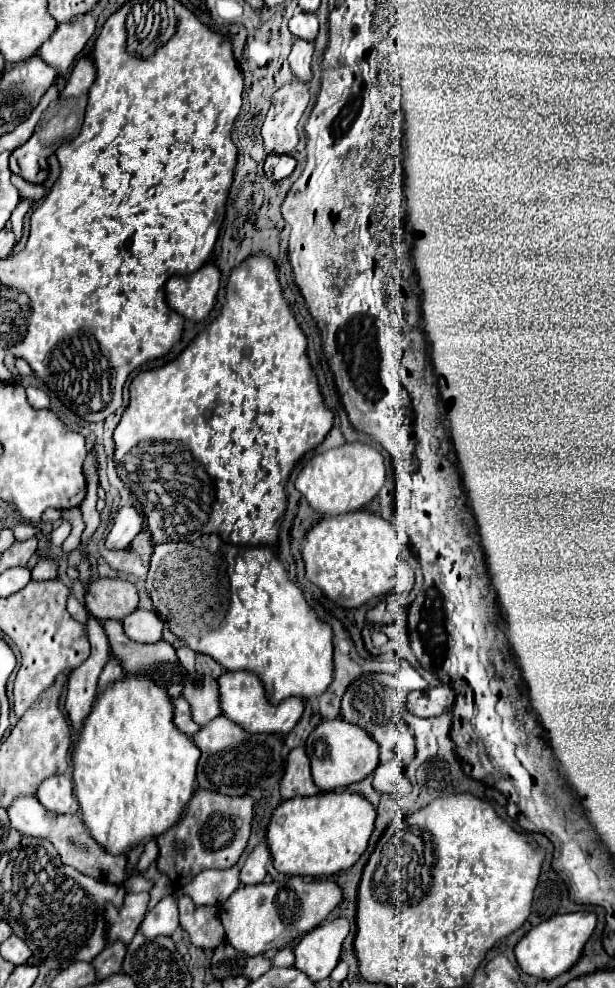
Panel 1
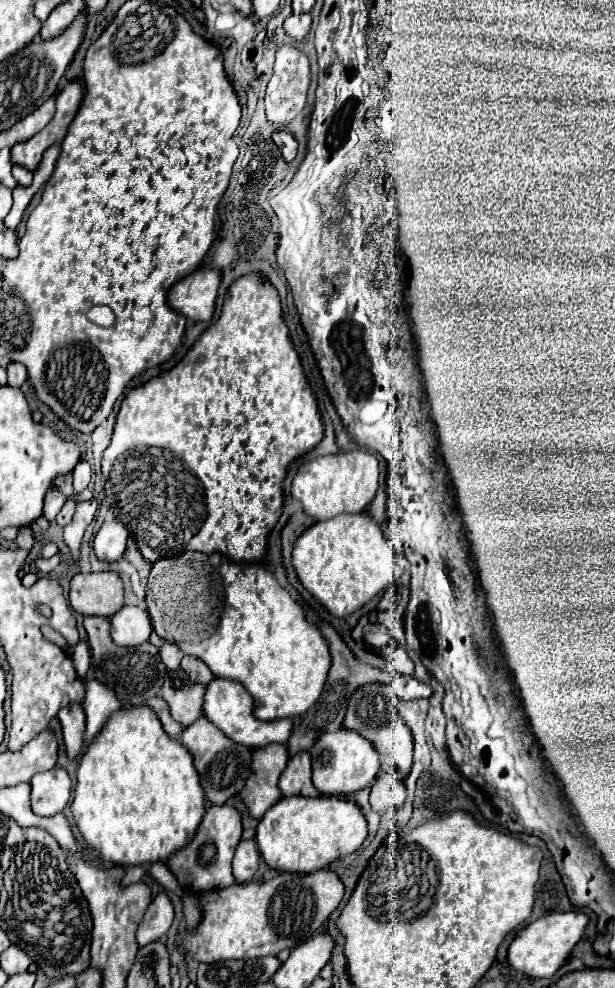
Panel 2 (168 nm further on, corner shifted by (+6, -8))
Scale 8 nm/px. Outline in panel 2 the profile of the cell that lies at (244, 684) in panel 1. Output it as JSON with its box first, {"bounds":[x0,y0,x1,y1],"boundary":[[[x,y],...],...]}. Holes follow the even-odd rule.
{"bounds":[203,678,291,748],"boundary":[[[213,678],[207,684],[205,696],[203,696],[203,714],[209,718],[209,722],[213,722],[227,738],[249,746],[249,748],[261,748],[273,742],[287,742],[289,734],[291,734],[291,720],[289,718],[281,718],[281,720],[271,720],[271,722],[263,722],[257,720],[253,716],[253,702],[249,692],[233,682],[233,680],[223,680],[223,678]]]}

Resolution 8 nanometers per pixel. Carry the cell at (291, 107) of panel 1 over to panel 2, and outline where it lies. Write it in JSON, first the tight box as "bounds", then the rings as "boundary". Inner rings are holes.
{"bounds":[265,40,311,128],"boundary":[[[291,40],[283,42],[281,46],[277,46],[277,60],[275,60],[275,72],[267,84],[267,92],[265,92],[265,110],[267,110],[267,120],[275,126],[275,128],[285,128],[295,116],[297,112],[303,110],[305,100],[307,100],[307,88],[309,88],[309,80],[311,80],[311,70],[309,70],[309,58],[303,50],[299,50],[299,46]]]}

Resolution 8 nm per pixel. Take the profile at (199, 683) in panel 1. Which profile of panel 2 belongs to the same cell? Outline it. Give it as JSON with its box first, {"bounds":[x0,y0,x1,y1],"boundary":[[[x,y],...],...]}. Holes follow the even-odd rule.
{"bounds":[159,670,205,726],"boundary":[[[183,670],[169,672],[159,690],[159,696],[169,704],[171,716],[183,726],[189,726],[189,722],[195,722],[195,718],[203,714],[203,694],[205,688],[189,682],[189,676]]]}

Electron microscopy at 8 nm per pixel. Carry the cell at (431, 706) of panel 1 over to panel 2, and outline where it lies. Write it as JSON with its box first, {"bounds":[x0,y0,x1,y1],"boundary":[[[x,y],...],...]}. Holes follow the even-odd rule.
{"bounds":[389,672,431,700],"boundary":[[[393,672],[389,688],[399,698],[403,698],[403,700],[409,700],[409,698],[427,698],[431,694],[431,690],[429,690],[427,684],[419,682],[413,676],[405,676],[405,674],[399,674],[399,672]]]}

